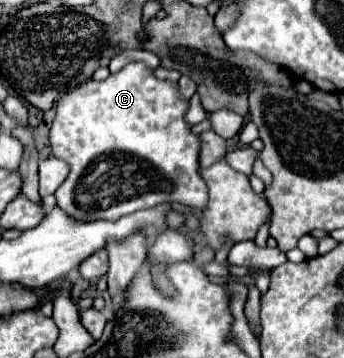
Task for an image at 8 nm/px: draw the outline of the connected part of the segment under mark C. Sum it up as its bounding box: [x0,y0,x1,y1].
[49,63,207,221]

